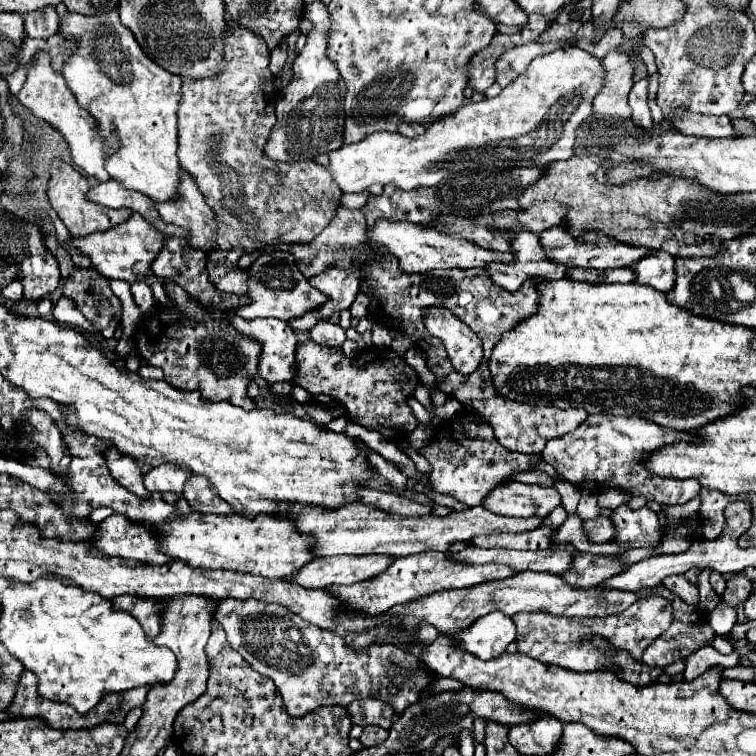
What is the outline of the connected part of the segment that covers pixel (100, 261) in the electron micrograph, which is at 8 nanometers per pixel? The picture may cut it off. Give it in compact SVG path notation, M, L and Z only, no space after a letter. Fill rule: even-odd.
M132 213L132 217L128 221L116 225L112 229L98 231L88 237L80 237L80 243L78 241L74 243L74 247L92 261L92 269L96 269L100 275L104 275L108 279L124 279L128 283L134 283L136 279L146 279L152 287L154 299L163 311L170 308L171 304L164 287L160 285L156 275L150 271L150 265L156 259L162 245L164 245L164 235L160 231L156 231L152 225L148 225L148 221L144 221L144 217L140 217L138 213Z

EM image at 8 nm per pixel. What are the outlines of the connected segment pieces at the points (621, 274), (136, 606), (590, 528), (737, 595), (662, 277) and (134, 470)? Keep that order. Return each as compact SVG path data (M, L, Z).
M606 269L602 283L632 283L634 273L630 269Z
M120 595L120 597L112 599L112 605L114 605L114 609L122 609L122 611L132 613L140 621L140 625L144 627L148 641L154 641L160 635L160 631L162 631L160 617L162 617L164 607L166 607L164 599Z
M608 517L584 521L584 533L592 543L606 543L612 539L612 521Z
M744 575L732 577L726 585L726 591L722 593L722 605L740 607L748 599L750 591L752 591L752 581L748 577L744 577Z
M652 251L630 269L636 273L636 283L640 285L650 285L658 291L668 291L674 285L674 257L666 251Z
M112 447L104 451L104 461L106 461L112 477L116 477L116 481L120 481L120 485L124 485L126 489L132 489L132 493L136 493L140 497L144 497L144 493L148 493L146 487L142 485L142 467L136 461L116 453L116 449L112 449Z

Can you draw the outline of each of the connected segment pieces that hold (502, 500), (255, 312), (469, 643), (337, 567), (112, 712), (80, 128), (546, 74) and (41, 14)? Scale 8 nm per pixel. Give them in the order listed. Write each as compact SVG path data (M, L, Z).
M508 481L494 487L482 501L482 507L508 517L546 517L560 505L560 495L554 487L526 485Z
M268 251L262 253L252 267L248 267L248 305L236 307L234 313L244 317L244 319L258 319L258 317L274 317L274 319L282 319L288 321L292 317L302 317L304 313L308 313L310 309L314 309L316 305L322 305L326 299L324 295L312 287L308 283L308 279L298 271L296 259L290 251Z
M492 611L476 619L472 627L466 627L450 637L458 647L464 647L464 651L472 653L482 661L488 661L500 657L514 641L514 635L516 627L512 619L500 611Z
M388 555L320 557L306 563L300 573L296 571L292 577L288 577L288 581L310 589L324 589L328 585L352 585L356 581L364 581L382 573L388 569L388 565L392 565L392 561L394 557Z
M136 687L124 693L112 693L104 697L96 705L96 709L90 709L86 715L82 715L86 719L86 729L90 729L92 725L98 725L100 721L122 723L130 709L142 707L146 703L146 693L148 693L148 687Z
M38 51L36 53L36 59L30 63L28 67L28 75L26 75L26 83L24 87L18 91L18 101L28 107L36 117L48 121L52 127L56 127L62 137L68 141L70 149L72 149L72 159L78 167L82 167L88 175L94 175L98 177L100 181L108 181L108 173L104 169L104 159L112 153L112 149L116 149L118 141L116 137L112 135L108 143L104 143L100 137L98 137L98 129L96 129L96 119L78 105L74 93L68 89L64 77L60 73L56 73L52 67L50 67L50 57L46 51Z
M568 47L544 57L536 57L526 73L522 73L512 85L504 87L494 99L466 103L456 113L434 121L424 135L414 139L400 133L372 133L358 143L350 143L328 153L330 163L326 165L326 169L332 173L334 183L344 193L362 193L368 191L368 187L374 183L392 183L398 189L412 191L418 187L434 187L450 173L480 165L530 167L568 159L574 155L574 131L592 113L592 101L600 93L600 89L604 89L604 75L606 73L602 67L602 59L578 47Z
M46 5L42 9L30 11L24 15L24 31L28 37L48 39L58 29L58 13L56 7Z

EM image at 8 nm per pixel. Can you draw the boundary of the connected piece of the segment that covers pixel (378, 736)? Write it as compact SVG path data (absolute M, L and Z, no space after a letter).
M370 725L370 727L364 727L364 731L360 735L360 741L362 741L364 747L374 747L374 745L382 743L386 737L388 737L388 731L386 729L380 729L380 727Z

